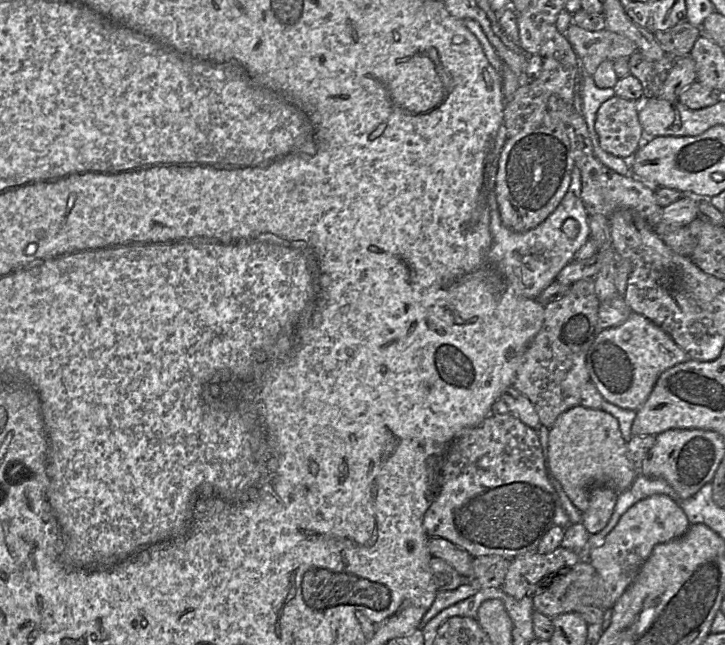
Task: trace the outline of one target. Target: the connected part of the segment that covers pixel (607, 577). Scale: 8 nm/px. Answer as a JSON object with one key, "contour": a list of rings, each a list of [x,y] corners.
{"contour":[[[666,494],[648,497],[627,510],[605,542],[587,555],[587,560],[597,571],[604,586],[603,610],[612,609],[657,544],[682,537],[690,525],[679,500]]]}

